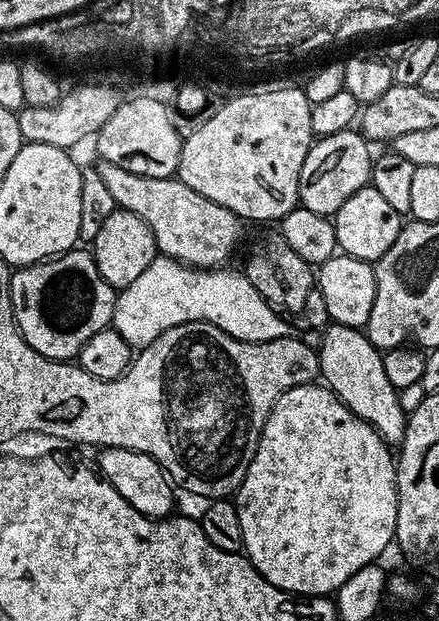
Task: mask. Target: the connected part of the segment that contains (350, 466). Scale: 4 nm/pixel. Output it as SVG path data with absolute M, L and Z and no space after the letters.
M308 384L294 386L284 392L275 401L275 406L267 418L265 428L259 437L257 452L245 472L245 480L241 480L239 489L233 495L237 508L237 520L241 520L241 536L243 537L243 550L249 559L261 572L269 584L287 590L296 596L331 596L336 590L361 568L372 565L387 550L387 545L395 542L395 529L397 528L397 504L399 492L395 489L395 468L397 462L393 457L393 450L384 442L376 430L365 420L358 418L351 409L345 405L335 393L323 384Z

